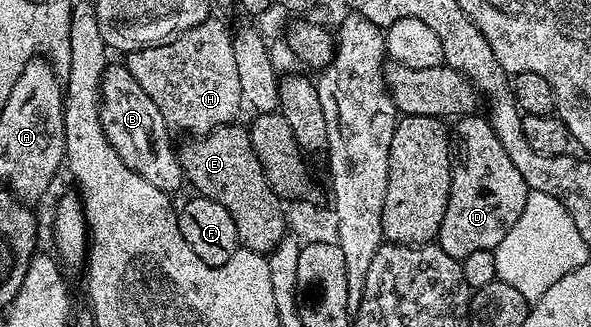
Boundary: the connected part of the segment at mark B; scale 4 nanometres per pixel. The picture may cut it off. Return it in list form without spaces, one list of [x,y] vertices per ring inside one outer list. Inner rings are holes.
[[[106,64],[101,76],[99,119],[106,139],[131,171],[143,175],[147,183],[159,187],[166,195],[173,195],[183,185],[181,162],[177,159],[175,145],[169,142],[171,131],[166,127],[163,115],[159,115],[159,107],[151,103],[147,91],[135,83],[128,64]]]

